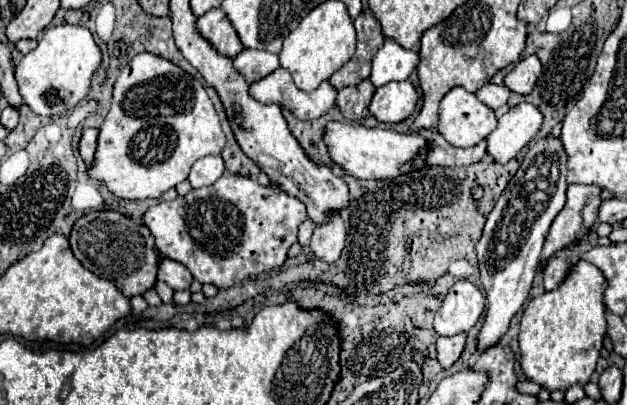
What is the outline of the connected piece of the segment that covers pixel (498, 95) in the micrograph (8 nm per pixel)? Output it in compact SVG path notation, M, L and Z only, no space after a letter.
M486 83L482 89L476 91L476 97L478 97L482 103L486 103L490 109L498 109L498 107L506 105L508 95L510 95L508 87L504 87L504 85L494 85L494 83Z

